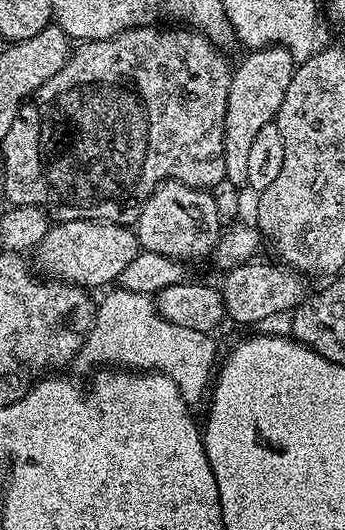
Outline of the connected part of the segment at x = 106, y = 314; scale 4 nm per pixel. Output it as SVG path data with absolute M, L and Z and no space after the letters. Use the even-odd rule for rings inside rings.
M119 286L104 294L98 300L96 317L80 351L79 363L92 369L115 366L120 370L164 372L175 382L178 390L182 390L182 398L189 406L196 406L203 396L205 399L218 362L215 360L216 344L212 341L213 337L209 333L186 330L186 326L168 322L156 309L156 301L151 296L134 294Z

